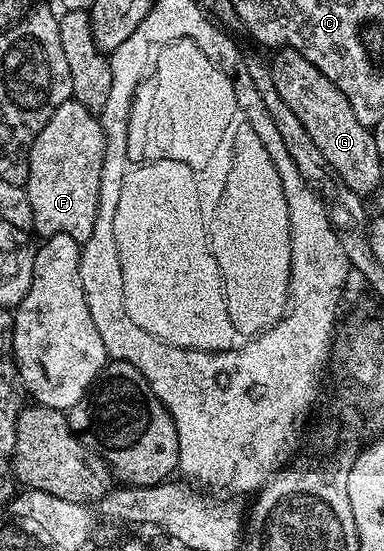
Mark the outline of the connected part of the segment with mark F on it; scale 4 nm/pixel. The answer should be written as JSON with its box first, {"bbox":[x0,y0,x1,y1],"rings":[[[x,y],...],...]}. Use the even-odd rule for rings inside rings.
{"bbox":[24,100,106,244],"rings":[[[73,100],[60,104],[60,108],[56,108],[52,112],[52,116],[47,118],[44,128],[38,132],[36,140],[30,145],[30,159],[28,160],[28,180],[24,187],[24,197],[28,200],[28,204],[32,204],[32,216],[34,217],[34,230],[42,233],[42,236],[52,234],[71,234],[74,239],[83,244],[88,242],[92,236],[92,228],[94,227],[94,218],[98,215],[98,182],[102,179],[102,157],[104,156],[104,148],[106,147],[106,138],[102,135],[102,124],[97,117],[92,116],[92,111],[86,106],[81,106],[79,102]]]}

